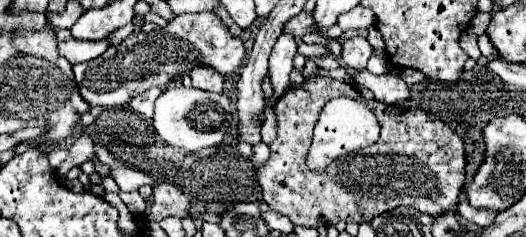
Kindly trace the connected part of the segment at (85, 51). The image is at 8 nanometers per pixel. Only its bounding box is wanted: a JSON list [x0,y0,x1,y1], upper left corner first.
[59,38,109,66]

